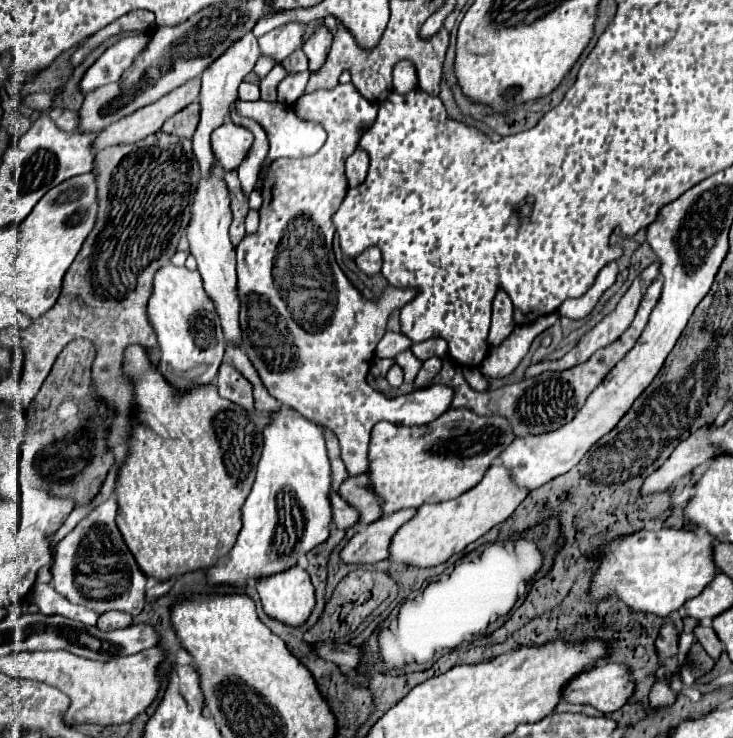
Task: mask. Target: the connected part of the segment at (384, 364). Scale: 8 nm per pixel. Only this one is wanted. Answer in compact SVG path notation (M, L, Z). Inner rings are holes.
M376 358L374 364L372 364L372 368L370 368L370 372L376 374L376 376L386 376L386 372L388 372L392 366L394 366L394 360L392 360L392 358L390 358L390 360L388 360L388 358L386 358L386 360Z

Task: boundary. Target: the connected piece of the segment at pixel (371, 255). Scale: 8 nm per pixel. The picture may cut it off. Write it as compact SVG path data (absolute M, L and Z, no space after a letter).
M366 248L362 254L356 256L356 264L364 274L372 276L382 268L382 254L378 248Z

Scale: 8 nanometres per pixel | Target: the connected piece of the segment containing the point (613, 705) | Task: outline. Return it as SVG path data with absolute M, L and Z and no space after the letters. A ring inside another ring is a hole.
M600 664L580 674L566 686L562 700L570 704L588 704L604 714L620 710L634 694L634 678L626 664Z

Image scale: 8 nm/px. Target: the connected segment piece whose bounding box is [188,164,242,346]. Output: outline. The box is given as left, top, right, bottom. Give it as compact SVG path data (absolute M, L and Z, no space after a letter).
M216 164L214 174L208 180L200 180L196 200L192 206L188 242L190 242L190 252L198 262L198 272L202 276L206 294L212 300L216 314L220 318L224 340L228 344L240 346L242 334L238 322L240 300L238 300L238 286L236 286L236 254L228 236L228 228L230 228L230 200L226 194L226 184L222 180L222 166Z

